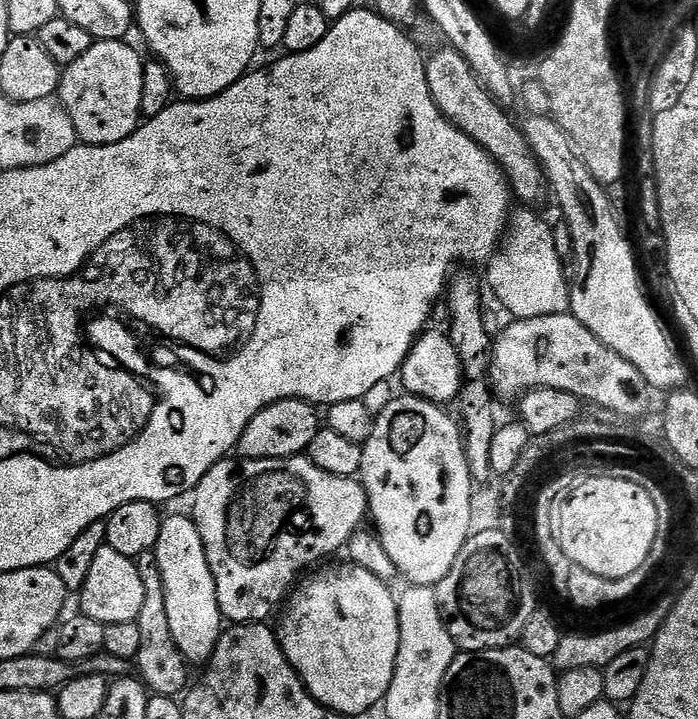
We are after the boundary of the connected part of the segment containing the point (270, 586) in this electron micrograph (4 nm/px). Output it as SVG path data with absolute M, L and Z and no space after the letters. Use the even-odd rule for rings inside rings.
M304 454L287 456L285 460L232 459L233 458L225 458L218 461L218 463L204 475L202 482L195 488L194 495L191 497L193 500L190 515L192 519L196 521L196 529L202 538L202 546L206 550L208 565L214 574L214 586L218 594L218 606L220 607L221 617L223 617L225 621L231 622L233 625L259 624L267 621L269 619L267 616L270 615L272 611L275 613L277 609L285 603L286 597L293 591L294 585L309 569L324 562L319 562L319 560L324 560L327 556L334 555L339 548L340 551L347 549L348 541L351 540L356 532L361 531L363 524L360 523L366 520L366 517L369 515L368 495L364 493L364 486L360 483L359 479L350 476L326 474L326 470L318 470L318 466L314 466L314 462L308 459L307 455Z

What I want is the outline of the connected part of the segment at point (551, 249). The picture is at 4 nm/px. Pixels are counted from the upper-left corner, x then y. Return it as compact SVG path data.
M526 212L522 213L520 217L518 216L511 221L506 239L501 243L496 255L486 265L487 287L488 284L492 287L493 294L500 299L500 304L509 312L509 317L529 320L543 316L563 316L570 308L570 280L566 275L566 266L558 258L558 250L554 246L553 225L539 220L536 216L530 216Z

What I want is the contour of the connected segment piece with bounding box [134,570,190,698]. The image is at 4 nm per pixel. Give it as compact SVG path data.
M152 570L147 573L144 589L146 590L146 602L142 602L142 614L138 614L136 619L136 625L142 638L138 645L134 668L135 671L136 668L140 671L137 672L139 679L143 680L144 687L151 695L176 698L189 687L189 665L178 650L174 636L170 634L170 622L166 618L166 598L159 572Z

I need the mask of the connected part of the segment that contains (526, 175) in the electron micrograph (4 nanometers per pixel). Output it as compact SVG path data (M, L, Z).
M444 46L427 61L430 94L442 110L442 114L461 128L467 136L474 137L483 148L500 163L500 168L510 181L510 187L517 201L532 204L546 192L546 177L540 163L533 156L519 123L507 116L505 105L495 100L480 83L476 71L462 58L462 54L451 46Z

